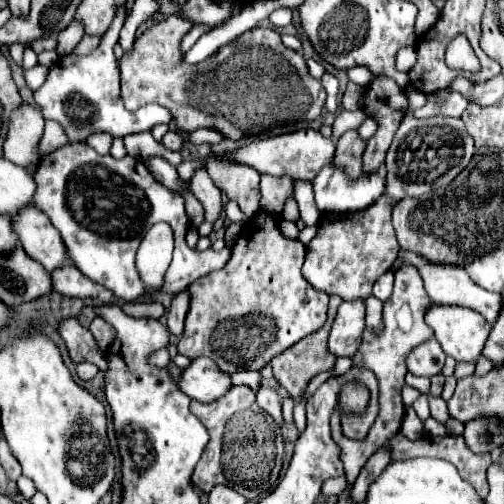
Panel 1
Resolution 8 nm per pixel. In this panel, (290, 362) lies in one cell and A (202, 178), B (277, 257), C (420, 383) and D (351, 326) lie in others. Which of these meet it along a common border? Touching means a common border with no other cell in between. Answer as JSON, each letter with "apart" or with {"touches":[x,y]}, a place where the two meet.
{"A":"apart","B":{"touches":[297,342]},"C":"apart","D":{"touches":[326,344]}}

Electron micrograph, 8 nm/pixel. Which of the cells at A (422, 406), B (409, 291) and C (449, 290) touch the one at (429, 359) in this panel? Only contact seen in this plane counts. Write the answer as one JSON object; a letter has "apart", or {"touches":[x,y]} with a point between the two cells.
{"A":"apart","B":{"touches":[413,348]},"C":"apart"}

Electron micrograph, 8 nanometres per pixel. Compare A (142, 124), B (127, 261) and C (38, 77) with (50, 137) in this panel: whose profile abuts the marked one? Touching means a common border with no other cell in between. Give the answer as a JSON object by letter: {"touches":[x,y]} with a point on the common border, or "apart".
{"A":{"touches":[60,126]},"B":{"touches":[56,149]},"C":"apart"}

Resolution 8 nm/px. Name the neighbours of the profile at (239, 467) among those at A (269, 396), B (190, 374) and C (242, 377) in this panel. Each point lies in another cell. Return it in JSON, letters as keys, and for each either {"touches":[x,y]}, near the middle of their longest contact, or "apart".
{"A":{"touches":[266,411]},"B":{"touches":[213,400]},"C":{"touches":[246,386]}}

